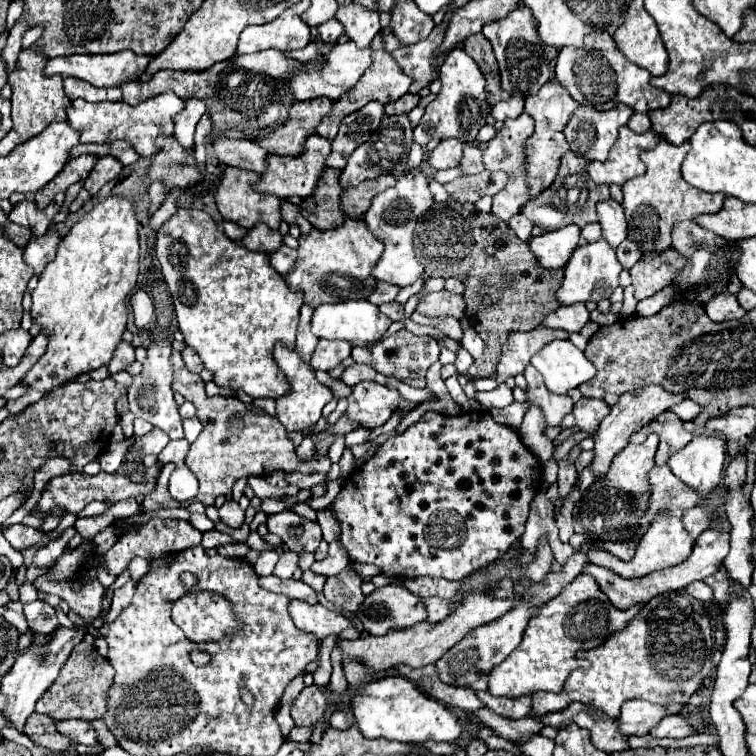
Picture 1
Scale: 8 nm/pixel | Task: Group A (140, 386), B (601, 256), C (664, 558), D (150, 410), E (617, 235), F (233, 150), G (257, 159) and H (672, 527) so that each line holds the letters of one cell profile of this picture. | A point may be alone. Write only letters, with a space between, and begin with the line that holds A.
A D
B
C H
E
F G

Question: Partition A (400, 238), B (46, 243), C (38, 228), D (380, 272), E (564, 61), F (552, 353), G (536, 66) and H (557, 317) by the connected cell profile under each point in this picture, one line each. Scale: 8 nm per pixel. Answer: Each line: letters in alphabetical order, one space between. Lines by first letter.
A D
B
C
E
F
G
H

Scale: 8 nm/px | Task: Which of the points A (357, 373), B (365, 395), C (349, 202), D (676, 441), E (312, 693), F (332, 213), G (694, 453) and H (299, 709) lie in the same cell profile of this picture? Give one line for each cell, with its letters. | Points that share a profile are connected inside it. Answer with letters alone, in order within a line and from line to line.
A
B
C
D
E H
F
G

